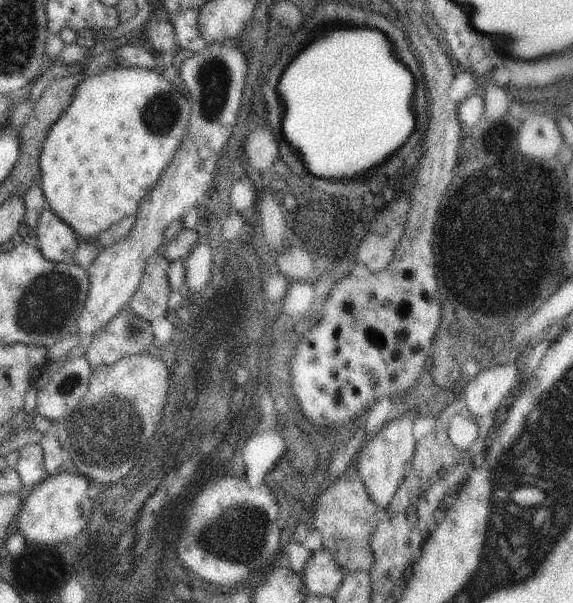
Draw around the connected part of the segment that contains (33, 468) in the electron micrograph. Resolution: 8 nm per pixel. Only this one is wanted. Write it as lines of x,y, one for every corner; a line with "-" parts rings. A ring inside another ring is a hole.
26,444
19,450
16,471
26,490
41,484
49,475
44,467
44,450
41,445

